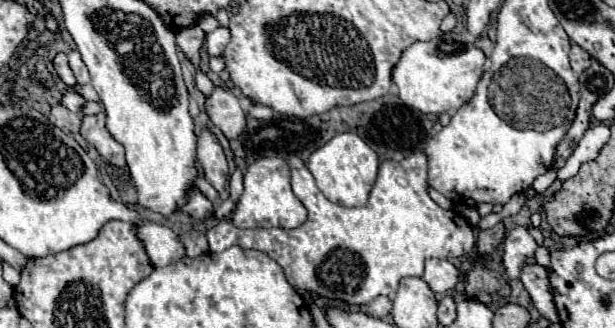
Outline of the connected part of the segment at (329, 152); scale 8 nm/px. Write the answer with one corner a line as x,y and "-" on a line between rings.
338,133
308,157
308,169
314,175
316,185
326,195
326,199
344,207
358,207
368,201
368,193
376,181
378,155
358,135

